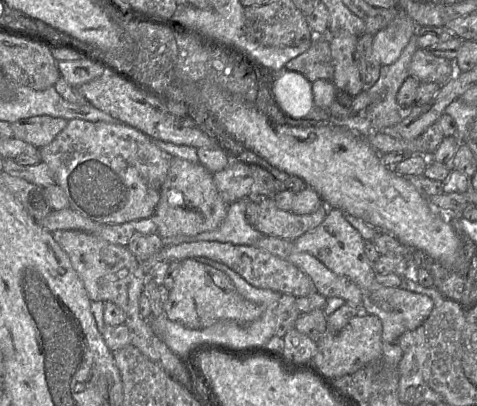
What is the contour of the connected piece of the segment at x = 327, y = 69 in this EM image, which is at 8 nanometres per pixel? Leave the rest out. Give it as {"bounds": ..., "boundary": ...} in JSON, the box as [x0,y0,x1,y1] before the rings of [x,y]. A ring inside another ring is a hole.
{"bounds":[285,38,334,83],"boundary":[[[315,38],[305,52],[286,63],[285,70],[301,74],[310,83],[317,80],[332,81],[334,64],[329,38]]]}

